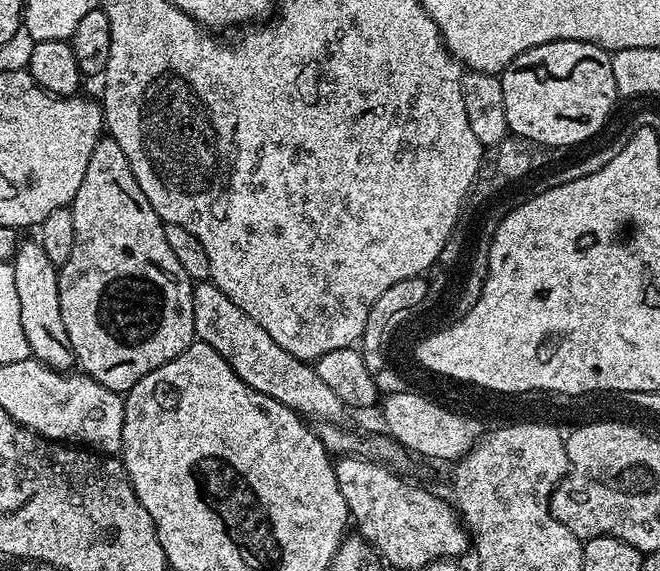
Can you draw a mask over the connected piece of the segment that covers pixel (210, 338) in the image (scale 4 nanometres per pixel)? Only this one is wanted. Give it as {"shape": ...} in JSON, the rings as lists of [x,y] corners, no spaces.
{"shape":[[[197,283],[192,293],[196,340],[214,346],[214,350],[226,358],[230,370],[234,370],[234,374],[238,374],[248,388],[282,402],[290,410],[300,413],[301,417],[313,416],[316,422],[336,422],[341,419],[346,406],[338,394],[334,394],[334,390],[330,390],[330,386],[318,378],[315,367],[309,361],[294,358],[294,354],[282,350],[282,346],[278,346],[278,342],[274,342],[274,338],[270,338],[270,334],[266,334],[266,330],[262,330],[254,318],[250,318],[250,314],[234,306],[234,302],[230,302],[230,298],[226,298],[216,284]]]}

